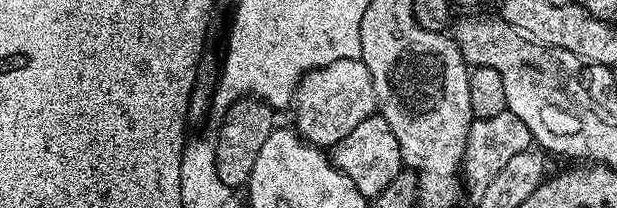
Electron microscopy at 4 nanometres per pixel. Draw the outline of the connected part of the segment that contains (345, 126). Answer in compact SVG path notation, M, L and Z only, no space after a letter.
M359 58L337 60L328 66L311 70L299 81L293 99L295 123L293 129L305 142L320 148L330 148L337 140L345 140L361 120L376 113L371 77Z

